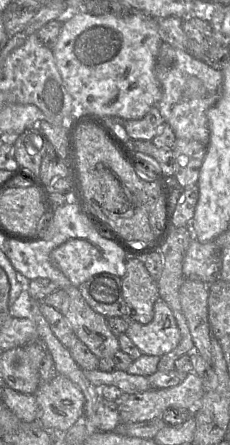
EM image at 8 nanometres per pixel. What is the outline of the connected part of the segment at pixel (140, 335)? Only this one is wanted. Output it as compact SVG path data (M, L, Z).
M162 299L154 304L154 317L149 324L133 321L127 336L144 355L162 357L175 349L181 333L172 310Z

